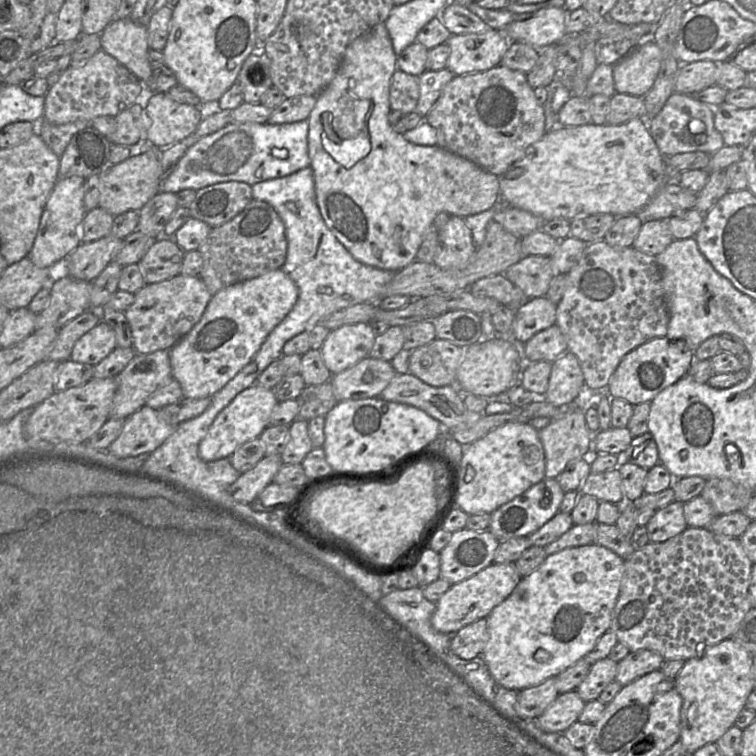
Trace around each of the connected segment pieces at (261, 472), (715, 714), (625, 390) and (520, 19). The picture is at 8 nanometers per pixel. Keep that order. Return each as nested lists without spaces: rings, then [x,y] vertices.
[[[265,456],[254,468],[239,476],[230,486],[229,494],[238,502],[251,503],[273,482],[274,476],[282,465],[280,456]]]
[[[733,638],[707,648],[701,657],[685,661],[674,678],[682,698],[680,737],[688,755],[709,743],[716,743],[732,727],[753,691],[752,658]]]
[[[667,337],[651,339],[622,358],[605,392],[610,398],[623,399],[633,406],[650,403],[662,390],[687,375],[694,360],[694,351],[684,340],[671,341]]]
[[[548,7],[525,14],[514,14],[514,20],[505,27],[503,33],[510,42],[521,42],[541,50],[566,36],[567,13],[565,8]]]

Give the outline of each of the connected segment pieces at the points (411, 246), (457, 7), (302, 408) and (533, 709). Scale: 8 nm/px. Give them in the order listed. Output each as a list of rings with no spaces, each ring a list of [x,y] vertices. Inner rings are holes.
[[[384,22],[378,23],[370,30],[353,40],[346,48],[340,67],[331,82],[317,95],[317,101],[312,109],[308,121],[308,152],[310,167],[314,174],[317,205],[321,215],[336,238],[346,247],[359,262],[390,271],[399,271],[416,260],[417,251],[422,239],[438,213],[447,212],[451,215],[466,217],[492,208],[500,201],[499,177],[472,160],[453,153],[439,145],[418,145],[406,140],[403,134],[396,132],[389,122],[390,85],[397,69],[397,55]]]
[[[450,1],[441,12],[441,20],[452,34],[481,33],[488,29],[487,24],[468,7]]]
[[[329,381],[320,385],[306,385],[298,402],[299,412],[296,419],[305,421],[325,416],[338,403]]]
[[[549,678],[536,686],[519,691],[515,711],[522,719],[536,719],[555,701],[558,695],[557,678]]]

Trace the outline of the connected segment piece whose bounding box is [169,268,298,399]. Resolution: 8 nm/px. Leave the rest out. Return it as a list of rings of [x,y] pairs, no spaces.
[[[282,268],[259,277],[227,286],[214,294],[200,321],[170,350],[172,377],[182,388],[184,398],[211,398],[239,373],[254,357],[269,333],[291,311],[298,288]]]

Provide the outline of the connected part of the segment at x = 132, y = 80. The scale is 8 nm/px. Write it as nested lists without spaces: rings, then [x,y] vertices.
[[[100,49],[83,65],[69,66],[58,81],[49,87],[44,96],[43,120],[50,124],[62,125],[80,119],[91,122],[99,116],[116,117],[134,103],[139,103],[146,109],[150,94],[152,93],[132,72]]]

